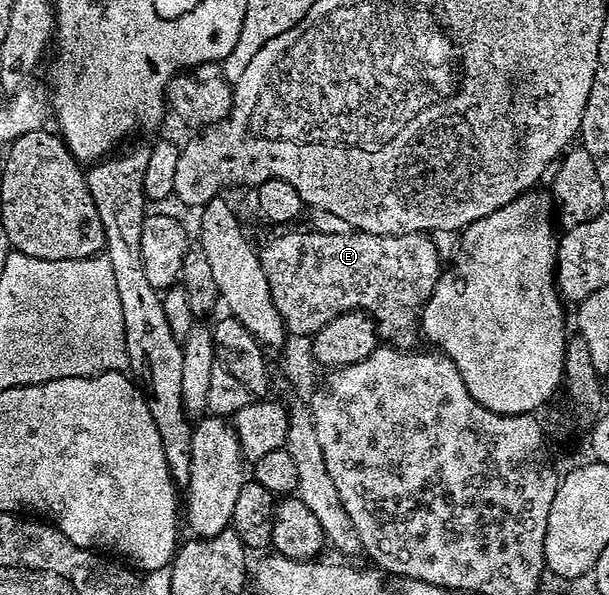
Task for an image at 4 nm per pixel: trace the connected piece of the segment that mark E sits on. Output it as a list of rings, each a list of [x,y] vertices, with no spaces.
[[[304,229],[305,231],[289,231],[286,235],[277,235],[269,244],[259,251],[261,269],[271,289],[271,297],[273,304],[279,314],[281,314],[282,321],[285,322],[285,330],[290,336],[306,335],[312,336],[314,333],[321,331],[327,324],[335,317],[345,315],[348,311],[356,311],[364,313],[373,320],[376,329],[378,340],[384,341],[388,346],[396,348],[399,351],[406,353],[412,352],[413,347],[419,340],[419,316],[421,309],[424,307],[427,300],[433,295],[433,290],[437,284],[437,278],[443,273],[441,267],[441,255],[437,252],[437,247],[432,243],[428,234],[416,231],[415,233],[407,233],[406,235],[372,235],[366,231],[358,231],[356,229],[348,229],[339,233],[321,233],[312,229]]]

